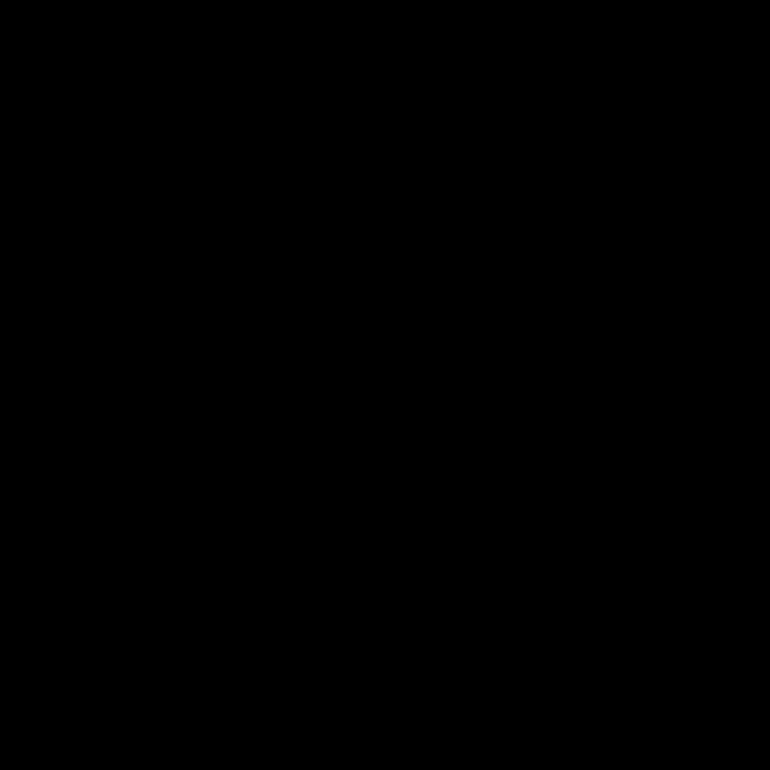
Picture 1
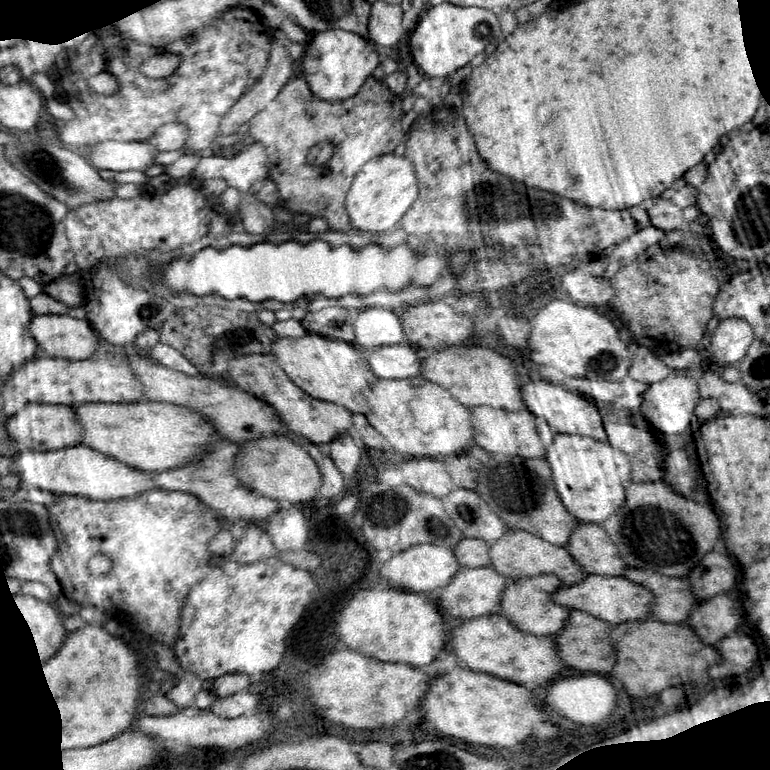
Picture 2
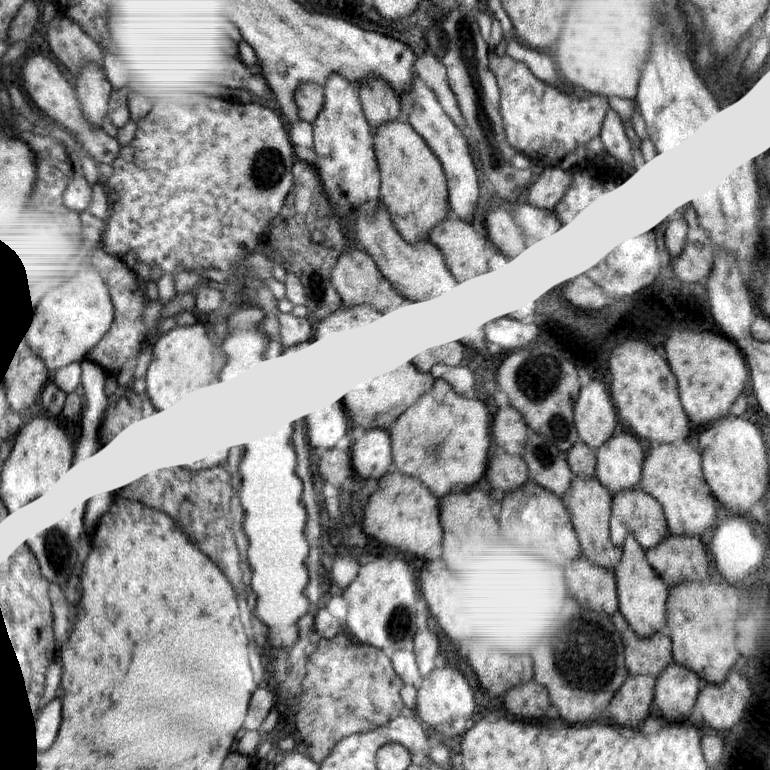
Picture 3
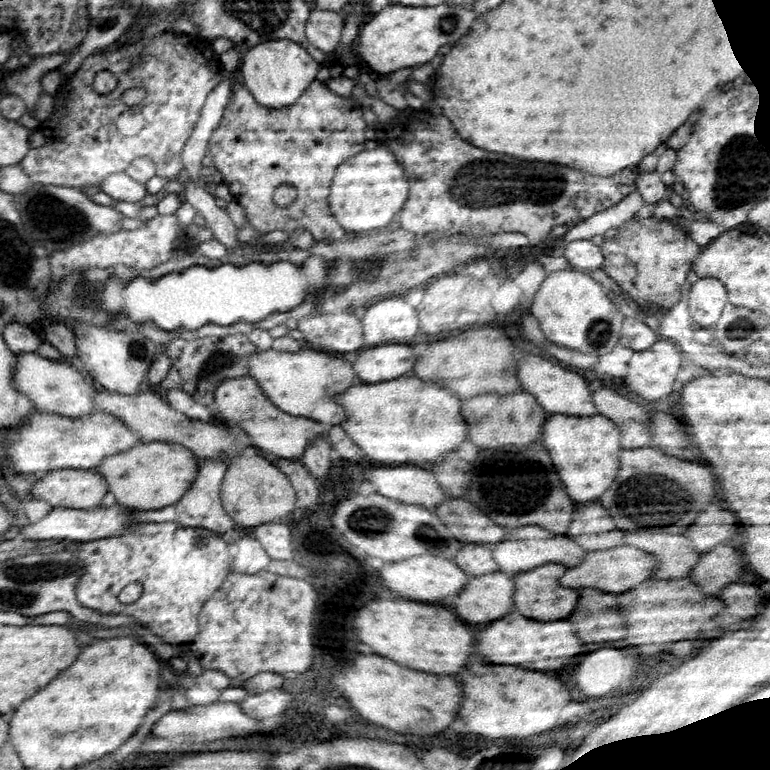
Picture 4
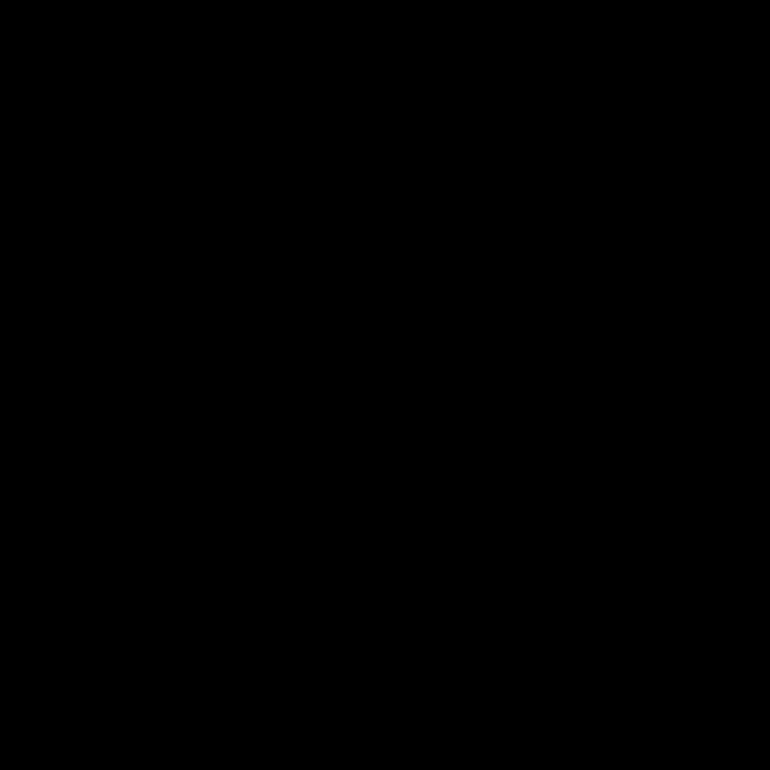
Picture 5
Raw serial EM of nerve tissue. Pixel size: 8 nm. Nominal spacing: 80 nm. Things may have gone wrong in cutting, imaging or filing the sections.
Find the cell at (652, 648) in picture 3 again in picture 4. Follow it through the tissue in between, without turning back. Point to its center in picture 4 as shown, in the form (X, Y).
(676, 556)

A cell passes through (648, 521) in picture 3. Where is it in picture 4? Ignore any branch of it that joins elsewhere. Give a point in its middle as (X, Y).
(538, 592)

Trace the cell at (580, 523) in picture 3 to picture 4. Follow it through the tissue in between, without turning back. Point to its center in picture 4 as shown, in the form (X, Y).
(520, 550)

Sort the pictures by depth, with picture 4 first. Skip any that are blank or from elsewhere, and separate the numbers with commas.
4, 2, 3

